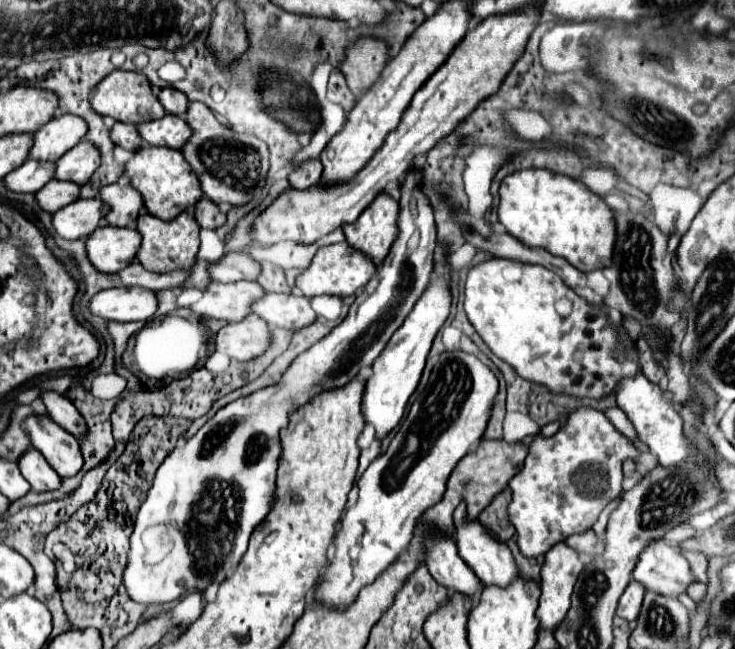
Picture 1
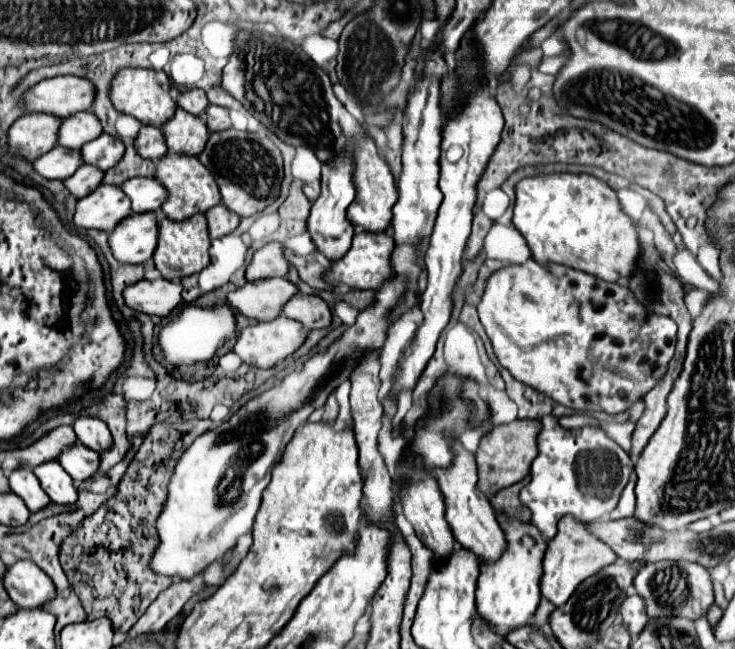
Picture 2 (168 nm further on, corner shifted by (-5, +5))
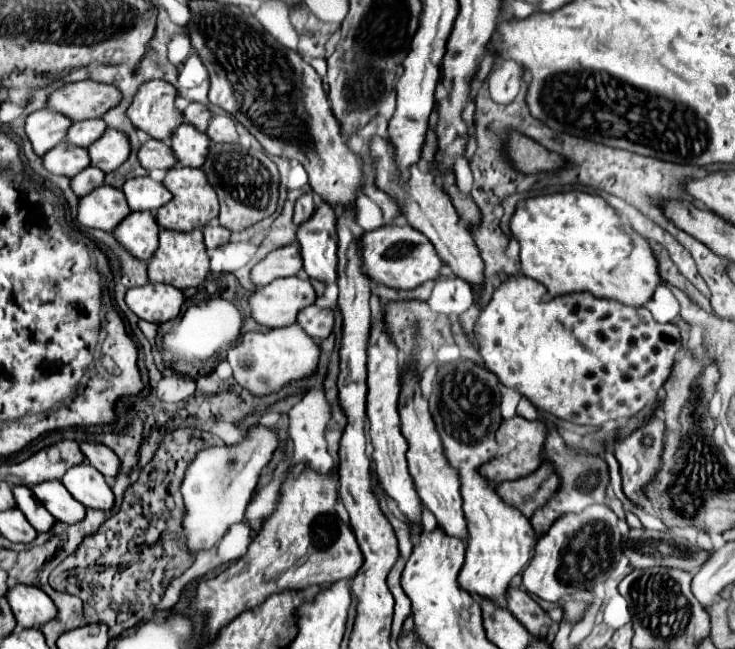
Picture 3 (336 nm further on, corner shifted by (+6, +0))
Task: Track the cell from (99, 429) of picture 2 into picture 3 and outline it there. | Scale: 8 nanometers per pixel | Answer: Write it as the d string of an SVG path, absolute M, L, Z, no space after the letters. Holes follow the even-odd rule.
M81 441L79 449L83 451L83 455L87 457L87 461L101 471L107 479L113 479L117 475L119 469L119 457L105 445L101 443L93 443L93 441Z

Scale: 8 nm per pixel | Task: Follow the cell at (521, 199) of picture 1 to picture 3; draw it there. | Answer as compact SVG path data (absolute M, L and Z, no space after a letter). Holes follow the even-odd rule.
M569 191L529 197L523 201L523 205L515 209L509 221L509 229L521 245L521 273L543 283L553 297L575 291L591 291L597 297L615 295L615 301L623 305L641 307L645 301L651 299L657 287L659 271L649 243L627 223L621 223L617 211L599 195Z

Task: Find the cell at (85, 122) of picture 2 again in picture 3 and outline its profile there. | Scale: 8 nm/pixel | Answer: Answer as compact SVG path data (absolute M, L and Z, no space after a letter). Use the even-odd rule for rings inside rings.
M87 119L87 121L75 121L65 137L65 143L77 145L77 147L89 147L93 141L97 141L103 131L107 129L103 119Z

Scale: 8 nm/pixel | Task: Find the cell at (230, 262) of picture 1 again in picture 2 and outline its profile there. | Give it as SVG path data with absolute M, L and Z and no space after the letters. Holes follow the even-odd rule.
M270 242L264 248L260 248L248 270L246 270L246 280L264 280L264 278L274 278L274 276L286 276L290 272L290 262L284 256L284 246L280 242Z

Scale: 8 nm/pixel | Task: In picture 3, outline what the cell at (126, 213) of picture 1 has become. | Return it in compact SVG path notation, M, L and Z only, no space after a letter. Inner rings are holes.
M151 177L127 179L121 191L127 197L131 211L151 211L155 213L159 207L171 201L171 193L163 187L161 181L153 181Z

